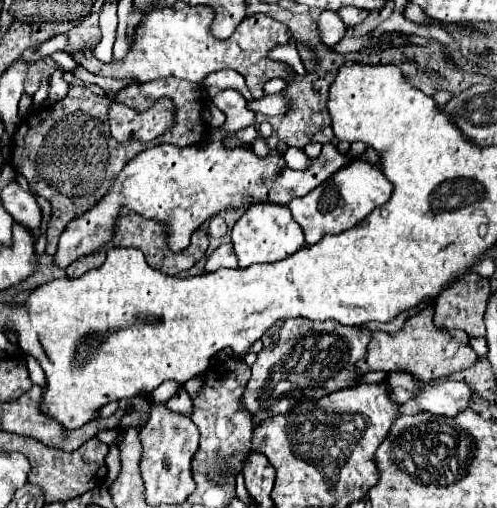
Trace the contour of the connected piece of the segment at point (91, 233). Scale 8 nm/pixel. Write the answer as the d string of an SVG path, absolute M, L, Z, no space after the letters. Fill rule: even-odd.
M223 140L201 142L197 146L173 146L159 144L155 148L139 152L117 176L113 190L85 216L69 222L59 238L59 248L53 256L53 264L67 268L79 256L99 250L113 238L113 222L117 220L119 208L127 206L143 218L161 222L167 232L167 246L173 252L181 252L189 246L191 234L211 216L221 210L249 208L257 202L271 202L287 206L293 198L305 196L321 182L329 180L337 170L351 162L349 154L341 154L333 144L323 144L317 158L311 158L307 170L287 168L283 156L259 158L251 146L225 148Z

